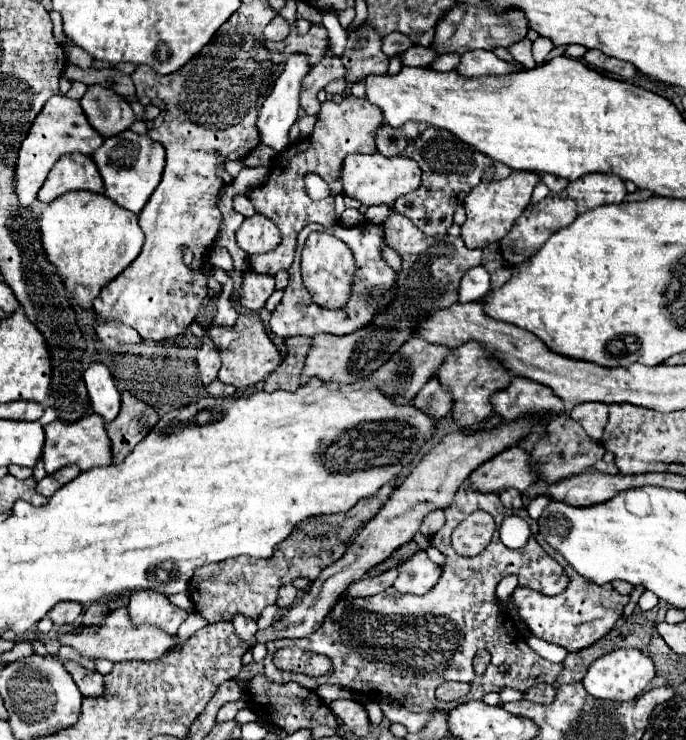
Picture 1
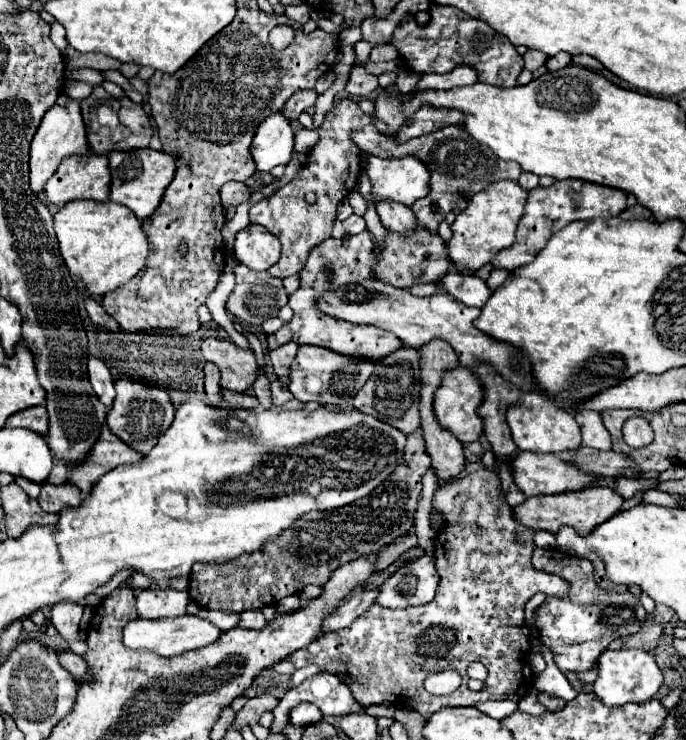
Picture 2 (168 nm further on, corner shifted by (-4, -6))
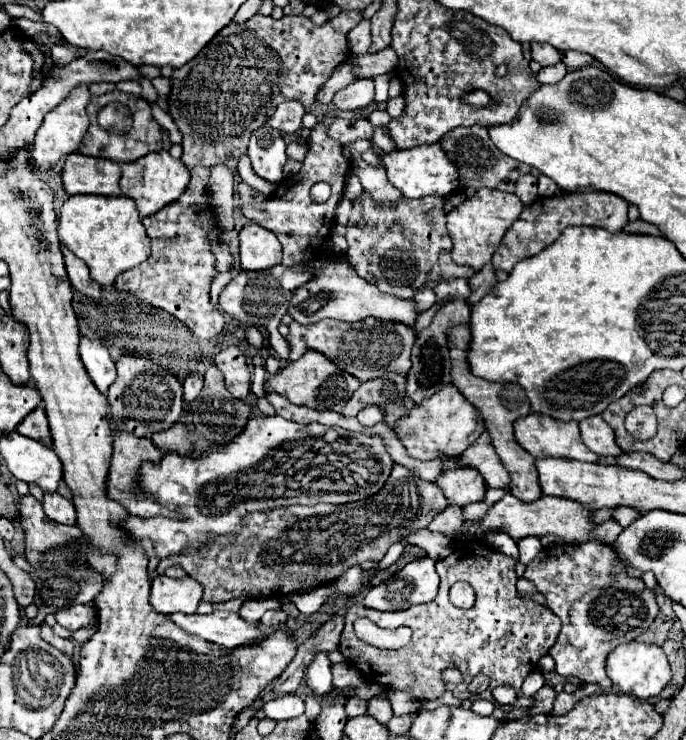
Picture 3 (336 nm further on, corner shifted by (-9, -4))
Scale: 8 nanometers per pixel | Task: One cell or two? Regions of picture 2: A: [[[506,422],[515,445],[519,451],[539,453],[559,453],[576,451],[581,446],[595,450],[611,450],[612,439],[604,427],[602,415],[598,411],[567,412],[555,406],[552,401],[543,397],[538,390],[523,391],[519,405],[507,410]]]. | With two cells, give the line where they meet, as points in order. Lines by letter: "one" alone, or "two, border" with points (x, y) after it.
A: two, border (574, 412), (573, 417), (580, 430), (581, 445)

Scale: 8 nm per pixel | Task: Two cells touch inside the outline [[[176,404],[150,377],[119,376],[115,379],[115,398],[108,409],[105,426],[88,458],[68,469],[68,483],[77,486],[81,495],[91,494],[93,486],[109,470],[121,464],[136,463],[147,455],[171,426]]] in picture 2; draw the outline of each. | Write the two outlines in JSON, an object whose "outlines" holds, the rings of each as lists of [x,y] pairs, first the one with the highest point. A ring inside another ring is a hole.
{"outlines":[[[[119,376],[115,379],[115,398],[108,409],[105,425],[137,453],[147,455],[171,426],[176,404],[150,377]]],[[[105,425],[88,458],[68,469],[68,483],[77,486],[83,496],[91,494],[93,486],[109,470],[121,464],[139,462],[142,457],[141,453],[137,453],[128,444],[122,442]]]]}

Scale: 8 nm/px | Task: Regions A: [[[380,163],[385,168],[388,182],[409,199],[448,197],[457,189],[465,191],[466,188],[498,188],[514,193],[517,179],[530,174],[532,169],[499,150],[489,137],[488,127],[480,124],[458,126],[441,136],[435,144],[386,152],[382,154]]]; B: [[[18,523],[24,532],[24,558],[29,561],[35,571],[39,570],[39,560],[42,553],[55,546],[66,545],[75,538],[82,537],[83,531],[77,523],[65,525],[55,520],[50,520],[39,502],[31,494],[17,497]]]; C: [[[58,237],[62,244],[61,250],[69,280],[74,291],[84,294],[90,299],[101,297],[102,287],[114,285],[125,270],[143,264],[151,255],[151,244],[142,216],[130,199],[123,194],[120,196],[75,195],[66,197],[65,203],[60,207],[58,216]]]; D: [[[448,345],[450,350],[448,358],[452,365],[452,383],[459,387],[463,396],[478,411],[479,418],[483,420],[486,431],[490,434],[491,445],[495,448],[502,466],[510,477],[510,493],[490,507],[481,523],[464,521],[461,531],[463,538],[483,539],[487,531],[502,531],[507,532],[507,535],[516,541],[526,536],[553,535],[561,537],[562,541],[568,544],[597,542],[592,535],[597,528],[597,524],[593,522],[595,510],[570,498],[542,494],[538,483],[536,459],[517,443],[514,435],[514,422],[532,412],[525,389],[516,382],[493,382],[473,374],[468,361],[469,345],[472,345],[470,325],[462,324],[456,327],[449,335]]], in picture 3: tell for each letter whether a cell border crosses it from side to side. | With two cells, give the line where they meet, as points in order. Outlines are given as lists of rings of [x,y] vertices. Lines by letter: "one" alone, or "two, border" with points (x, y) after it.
A: two, border (438, 143), (457, 172), (458, 188)
B: one
C: two, border (62, 247), (64, 246), (79, 258), (88, 267), (90, 277), (102, 286)
D: two, border (509, 493), (523, 501), (532, 501), (542, 495)

